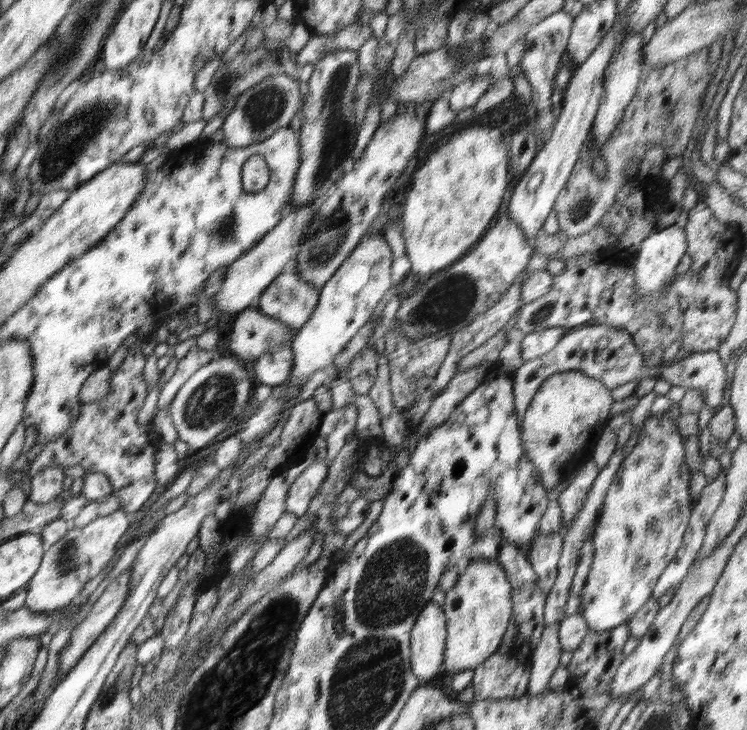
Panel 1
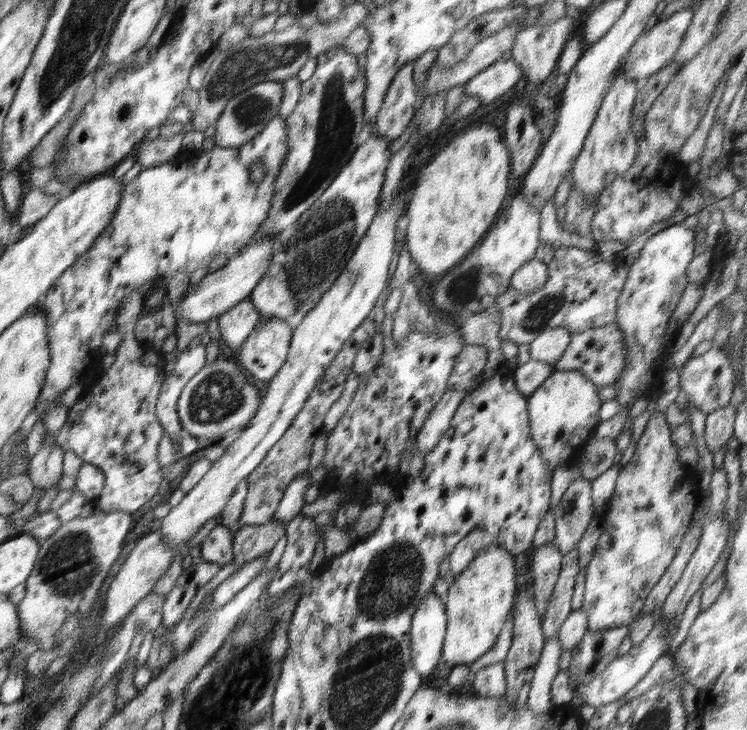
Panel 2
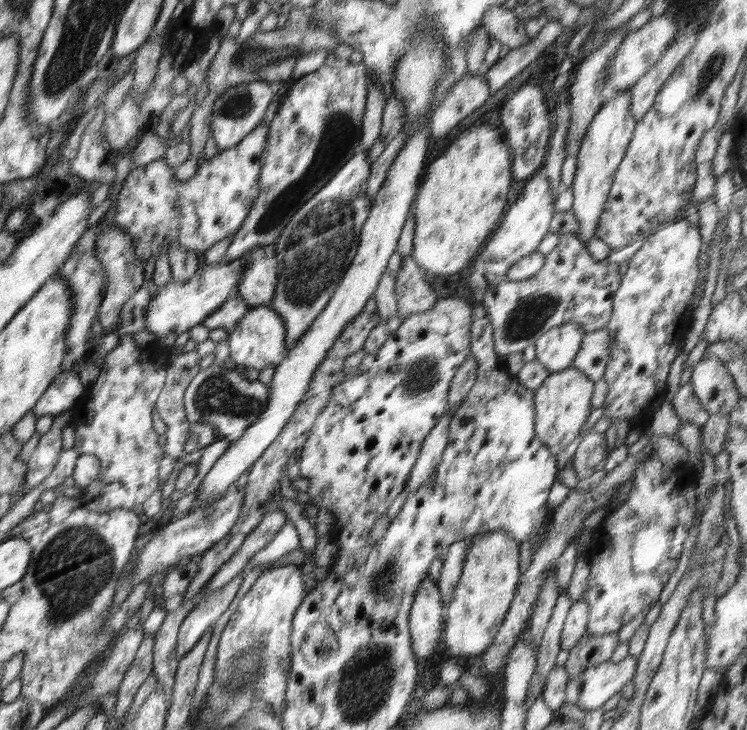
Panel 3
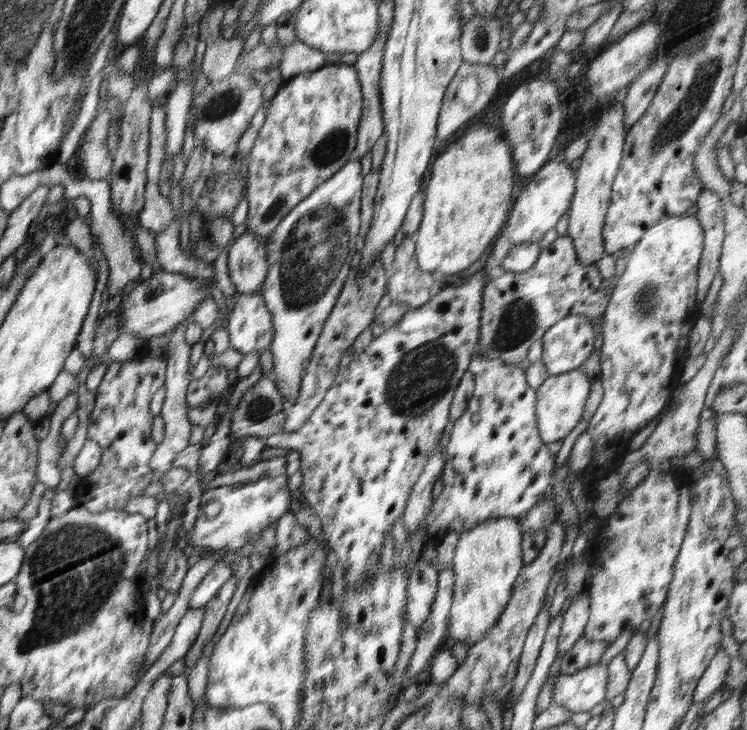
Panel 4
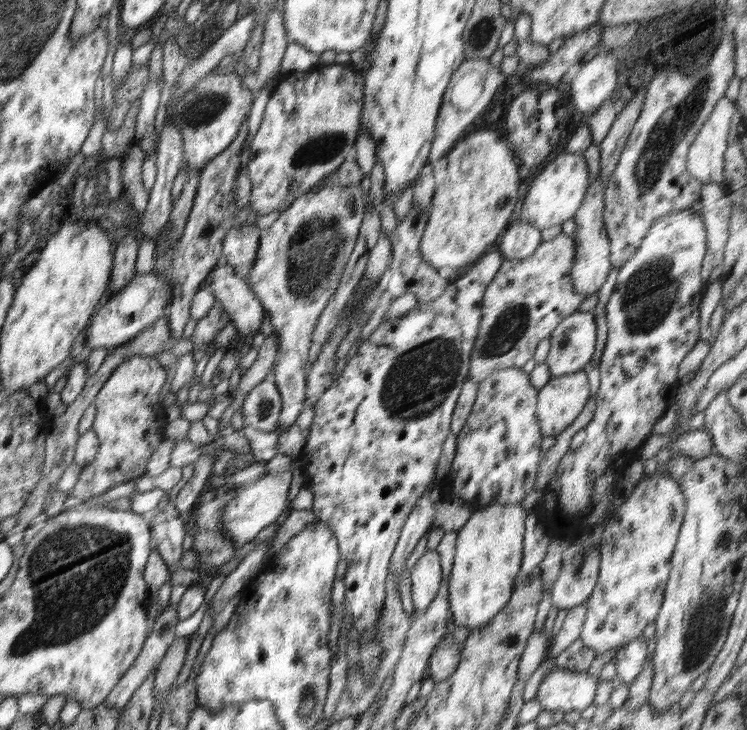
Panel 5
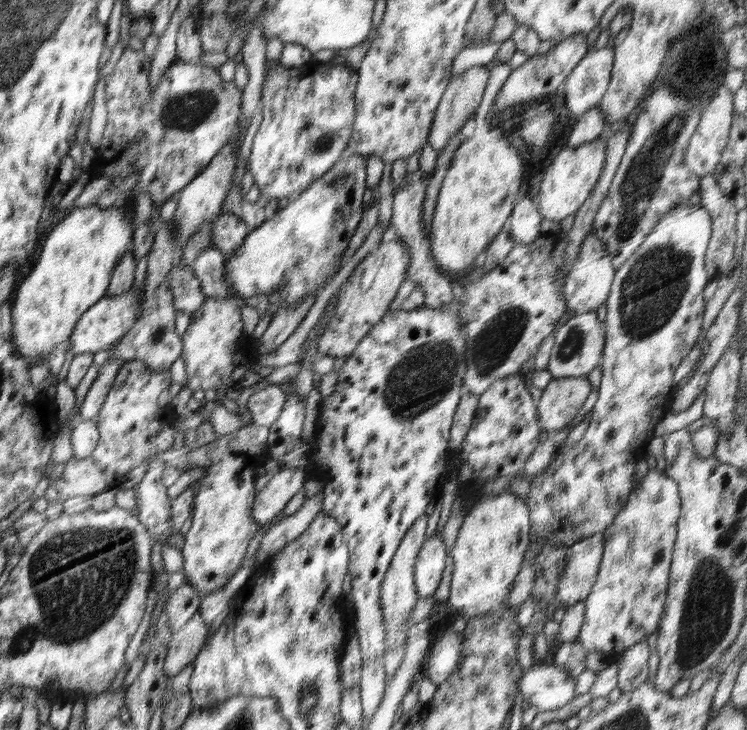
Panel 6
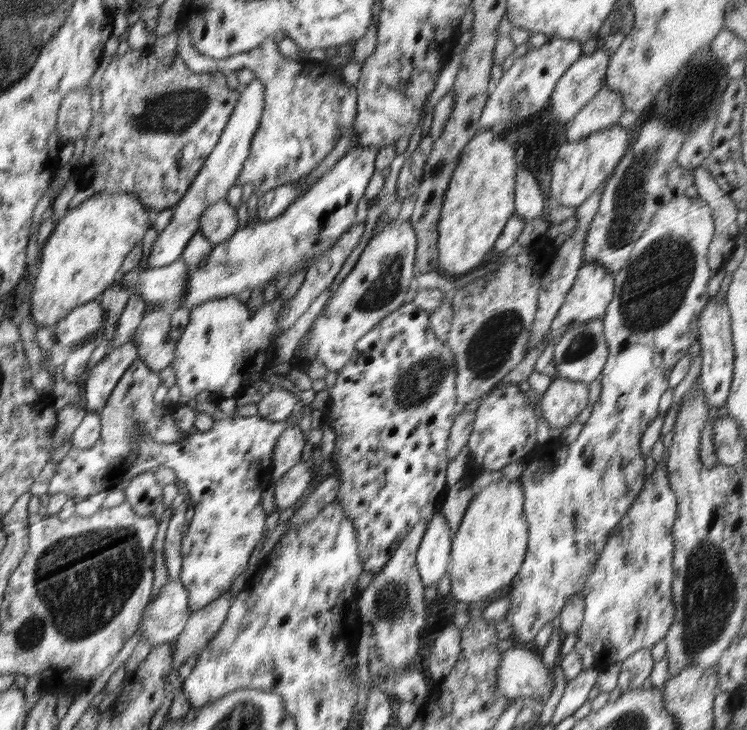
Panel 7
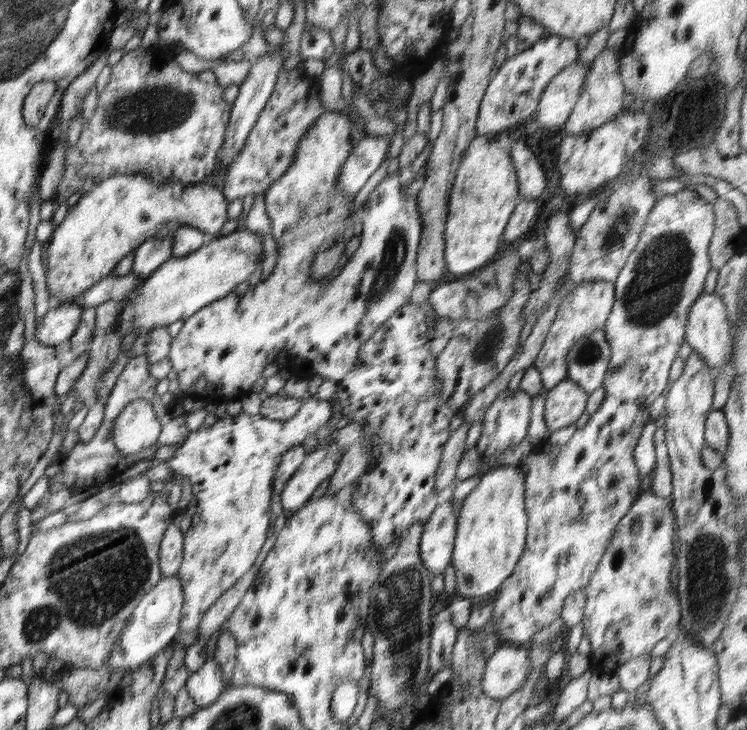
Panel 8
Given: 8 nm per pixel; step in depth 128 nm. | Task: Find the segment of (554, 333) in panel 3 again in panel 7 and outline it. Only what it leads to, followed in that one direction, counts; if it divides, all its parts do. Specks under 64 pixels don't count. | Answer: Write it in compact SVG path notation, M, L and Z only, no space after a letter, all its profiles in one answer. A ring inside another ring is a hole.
M591 320L586 324L573 324L560 337L555 344L553 361L557 372L557 378L580 381L589 384L595 378L601 376L602 369L609 355L607 342L603 335L603 320Z

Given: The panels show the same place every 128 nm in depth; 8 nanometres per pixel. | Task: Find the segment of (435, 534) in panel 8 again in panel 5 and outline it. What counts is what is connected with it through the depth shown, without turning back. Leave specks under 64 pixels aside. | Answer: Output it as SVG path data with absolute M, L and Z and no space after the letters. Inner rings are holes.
M426 550L411 569L412 604L417 615L434 600L442 580L440 555L437 551Z

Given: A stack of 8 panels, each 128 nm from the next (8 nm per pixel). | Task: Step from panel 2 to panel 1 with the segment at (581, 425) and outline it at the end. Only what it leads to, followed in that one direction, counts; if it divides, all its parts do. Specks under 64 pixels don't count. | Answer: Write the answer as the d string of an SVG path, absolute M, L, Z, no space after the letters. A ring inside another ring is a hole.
M570 370L547 378L533 396L522 422L522 449L540 473L540 484L549 492L568 475L581 469L606 431L614 399L611 388L582 371Z

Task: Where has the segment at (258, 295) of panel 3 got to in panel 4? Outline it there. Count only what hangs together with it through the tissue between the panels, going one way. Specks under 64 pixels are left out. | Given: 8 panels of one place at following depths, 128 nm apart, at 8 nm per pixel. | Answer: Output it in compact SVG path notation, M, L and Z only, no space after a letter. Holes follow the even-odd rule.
M250 232L241 234L230 247L228 266L237 292L261 293L268 272L265 239Z

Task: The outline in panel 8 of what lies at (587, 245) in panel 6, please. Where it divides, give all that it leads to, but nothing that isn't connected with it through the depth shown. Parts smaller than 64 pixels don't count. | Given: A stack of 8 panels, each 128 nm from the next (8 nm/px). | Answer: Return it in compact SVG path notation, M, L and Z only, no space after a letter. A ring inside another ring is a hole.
M608 281L581 282L564 297L558 307L554 322L547 332L546 340L532 364L535 369L539 370L543 387L546 390L554 388L567 378L566 355L570 347L579 338L603 328L614 301L615 286L613 282Z

